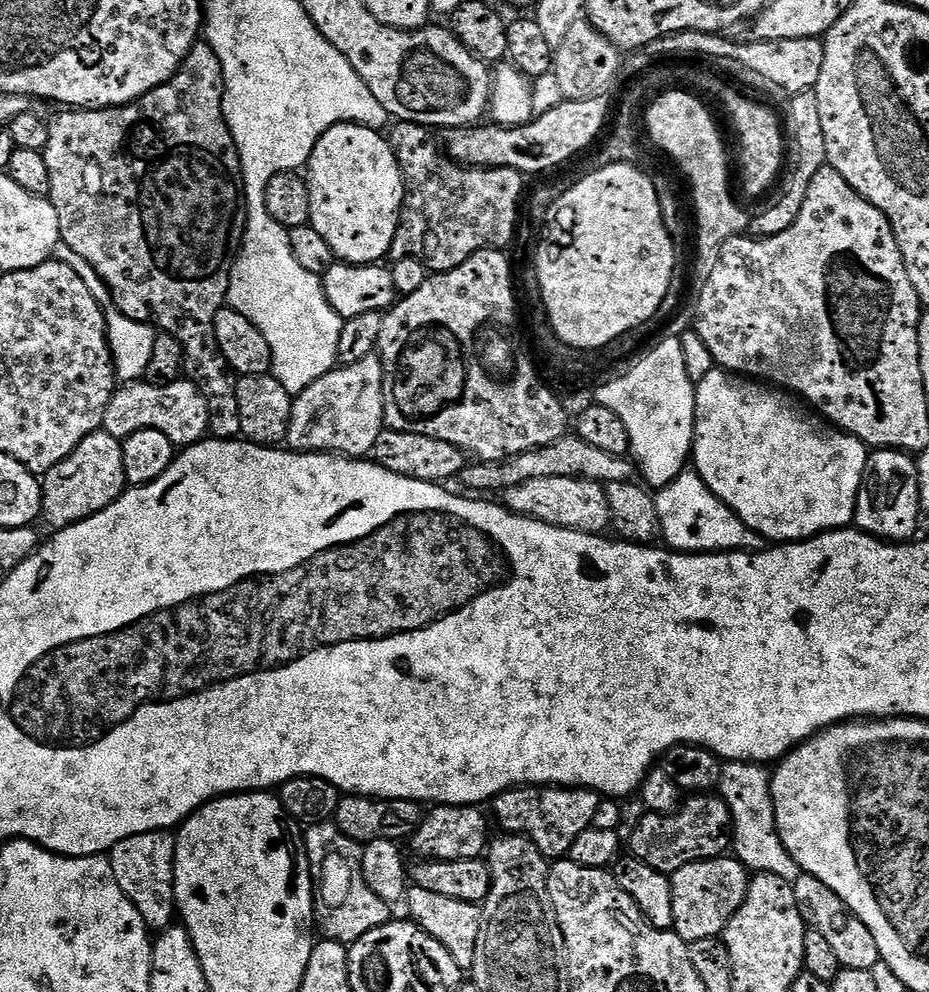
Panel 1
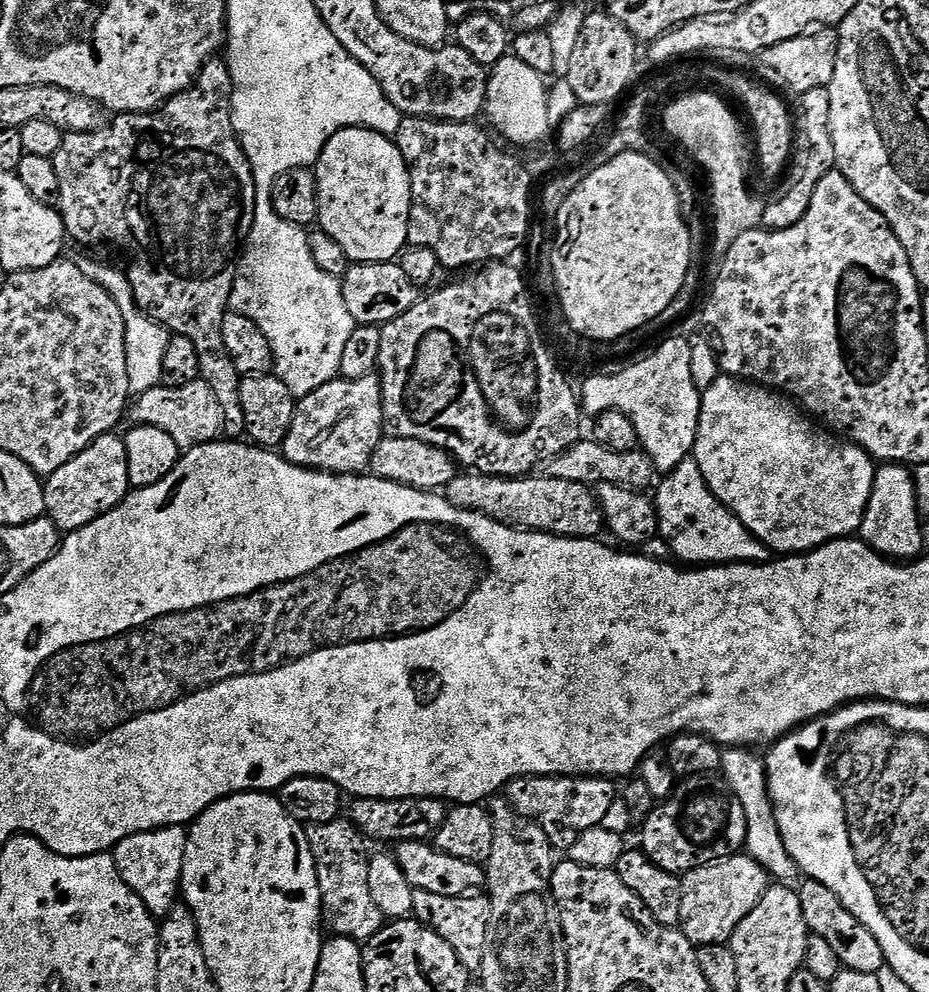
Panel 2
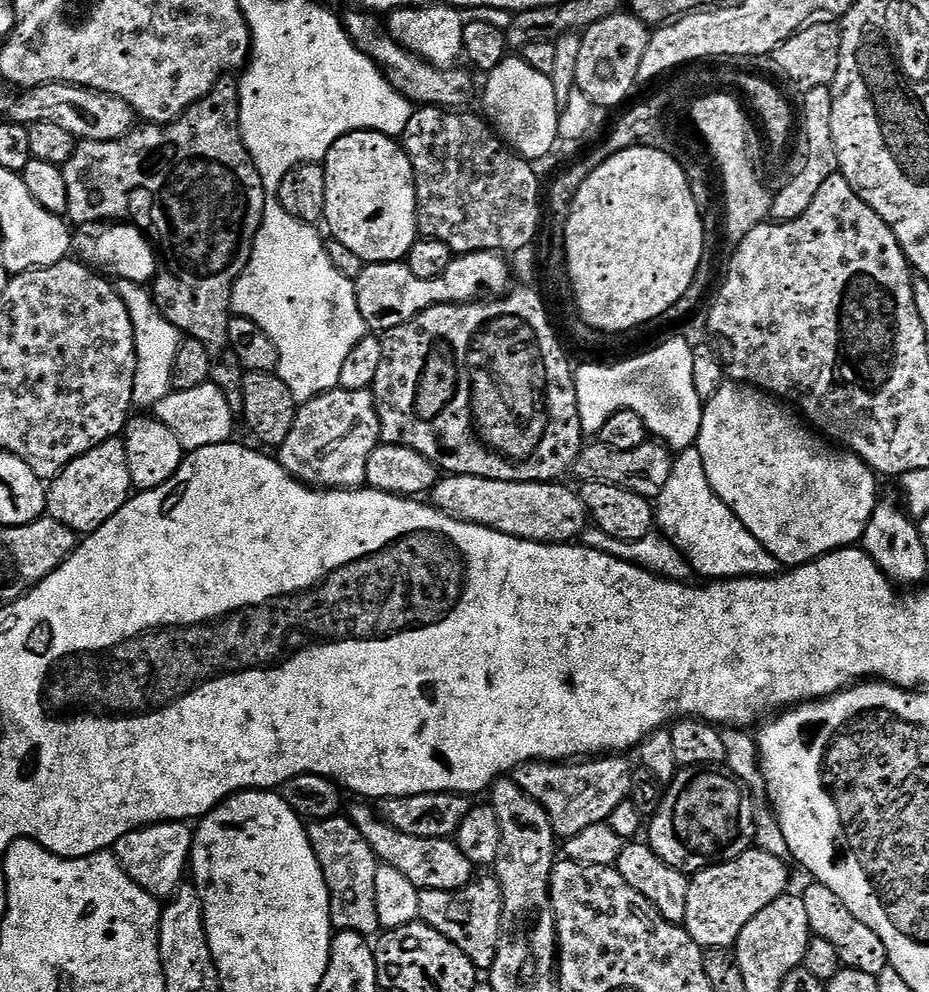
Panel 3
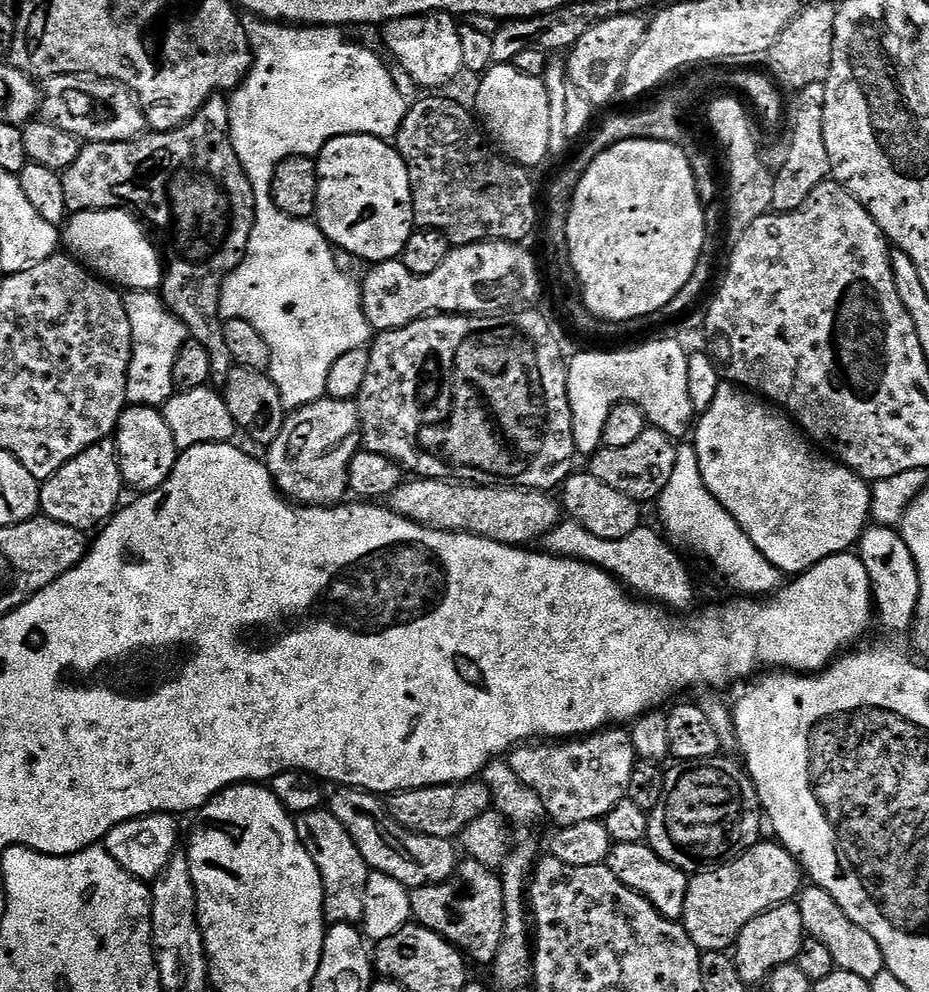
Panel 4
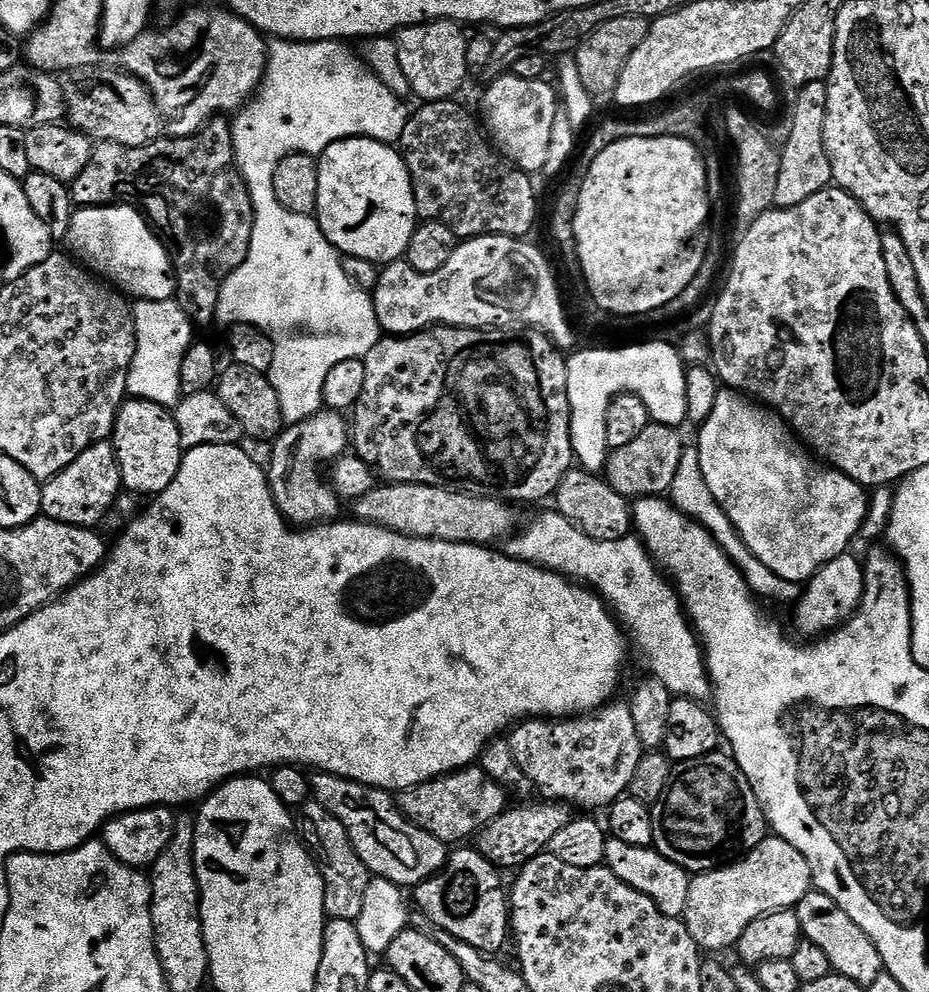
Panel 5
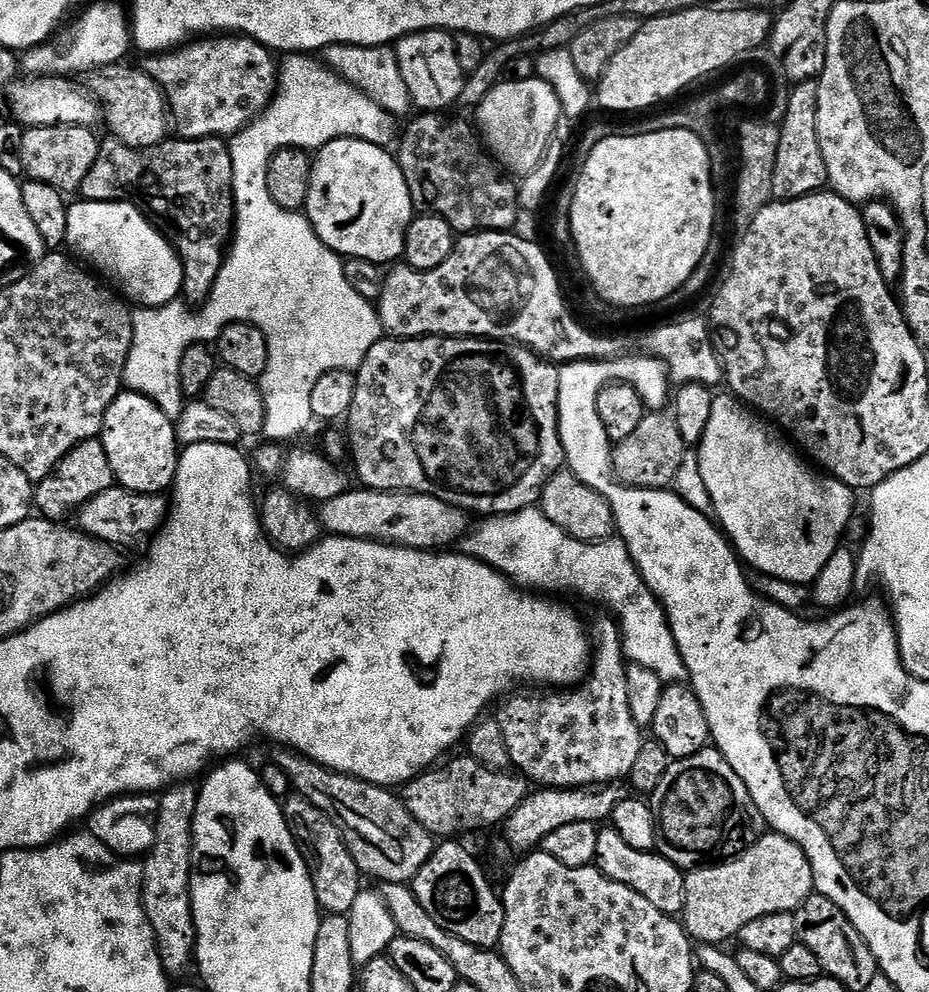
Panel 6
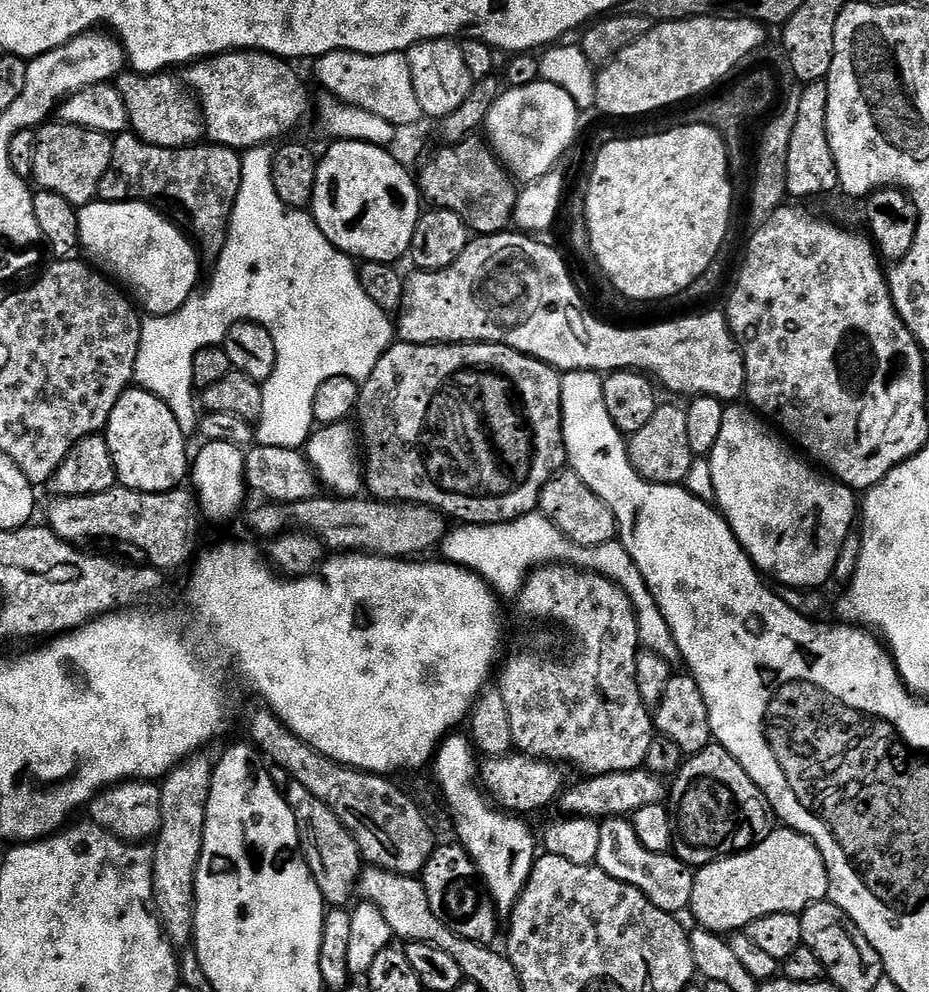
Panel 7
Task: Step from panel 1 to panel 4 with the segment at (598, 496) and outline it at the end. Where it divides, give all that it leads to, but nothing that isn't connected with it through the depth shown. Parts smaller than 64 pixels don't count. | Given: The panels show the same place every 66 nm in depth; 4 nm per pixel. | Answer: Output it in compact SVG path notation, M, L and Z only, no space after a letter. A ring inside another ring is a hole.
M412 478L402 482L387 497L387 507L407 520L416 524L424 524L427 528L437 528L443 532L465 532L471 536L485 536L494 542L514 544L517 546L532 546L535 542L543 541L548 533L553 532L562 523L562 504L555 495L539 488L513 488L511 486L492 486L487 488L484 482L457 482L450 480L426 480Z

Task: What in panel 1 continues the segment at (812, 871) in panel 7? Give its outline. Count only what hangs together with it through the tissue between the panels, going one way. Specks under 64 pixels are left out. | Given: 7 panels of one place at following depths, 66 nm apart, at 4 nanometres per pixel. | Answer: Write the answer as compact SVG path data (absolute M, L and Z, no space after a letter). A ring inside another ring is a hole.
M717 858L682 866L682 870L671 873L670 879L676 918L674 930L683 940L695 942L708 940L727 929L748 894L750 872L735 858Z

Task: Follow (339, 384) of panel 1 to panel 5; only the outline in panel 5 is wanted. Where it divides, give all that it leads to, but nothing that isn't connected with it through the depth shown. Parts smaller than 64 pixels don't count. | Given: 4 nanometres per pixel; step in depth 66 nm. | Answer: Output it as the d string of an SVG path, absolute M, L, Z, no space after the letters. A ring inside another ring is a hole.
M315 412L302 422L287 425L276 437L271 448L272 461L266 464L268 485L285 520L293 526L315 526L335 521L341 515L342 501L331 483L316 473L316 467L319 464L331 465L332 461L349 451L349 421L339 412Z

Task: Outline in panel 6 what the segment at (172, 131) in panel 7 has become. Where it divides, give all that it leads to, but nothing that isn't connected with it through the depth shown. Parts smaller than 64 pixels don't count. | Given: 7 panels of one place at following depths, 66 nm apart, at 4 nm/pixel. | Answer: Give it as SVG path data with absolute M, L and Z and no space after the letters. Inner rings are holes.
M121 62L119 64L106 65L105 68L94 69L87 73L86 85L89 91L93 93L100 101L102 109L103 123L108 123L108 128L113 137L122 141L131 148L153 148L164 143L169 139L168 120L170 124L170 107L168 97L164 94L164 89L160 87L159 82L148 75L143 67L127 68L128 64Z

